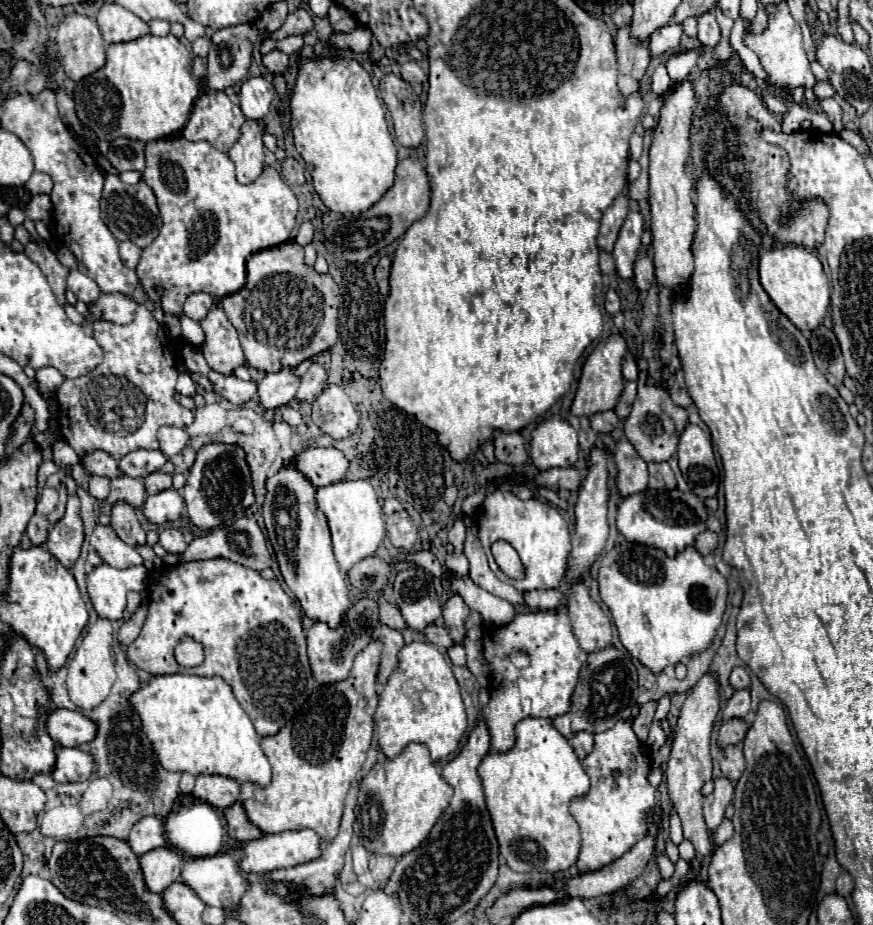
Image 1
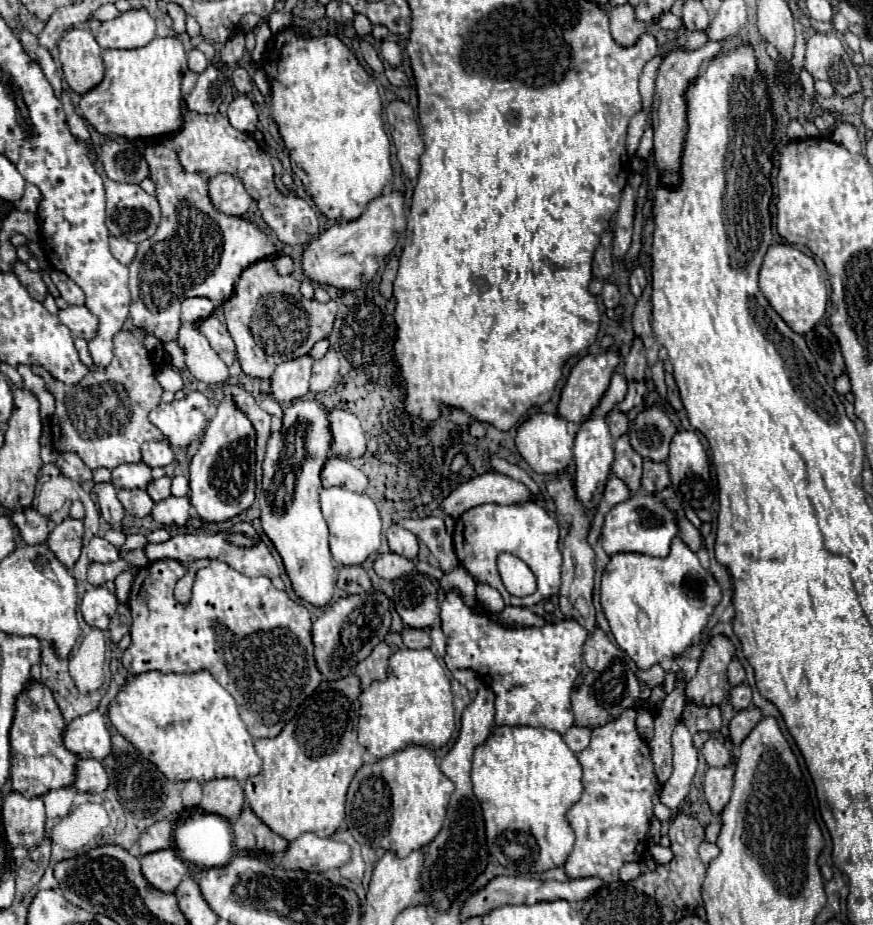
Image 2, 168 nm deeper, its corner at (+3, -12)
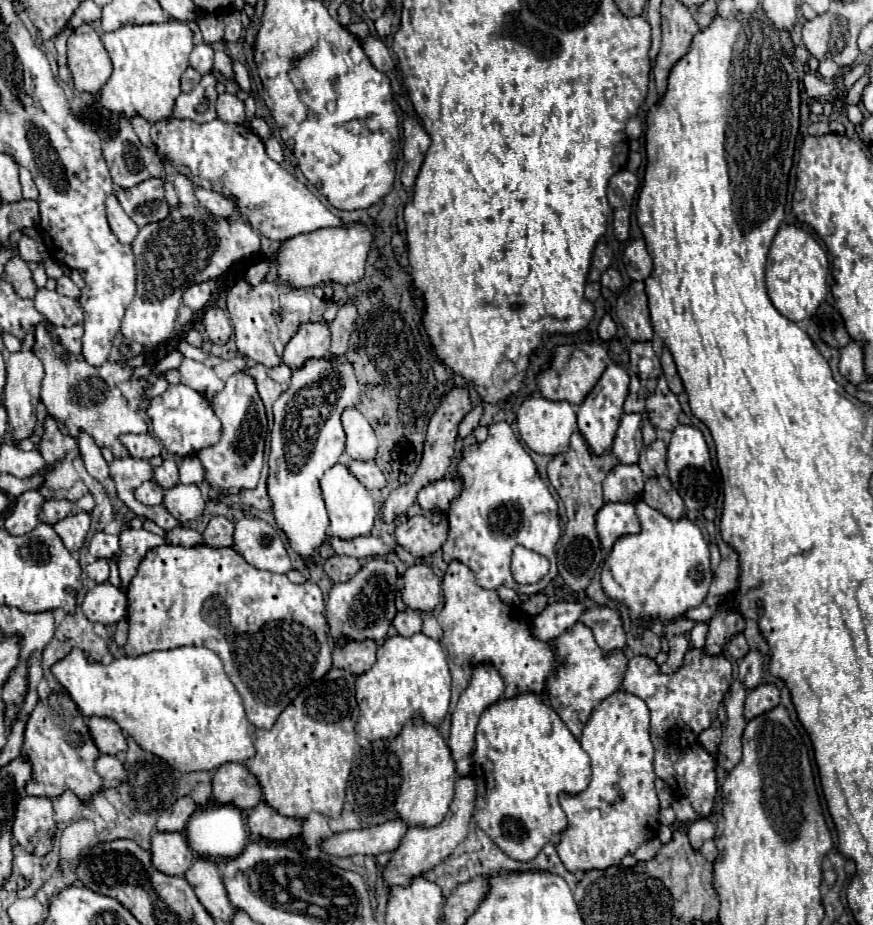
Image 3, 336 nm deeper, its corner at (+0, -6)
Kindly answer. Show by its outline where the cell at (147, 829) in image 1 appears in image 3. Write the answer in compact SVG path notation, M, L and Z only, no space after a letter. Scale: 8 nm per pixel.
M192 796L178 798L158 820L156 828L160 832L182 832L186 828L188 818L198 810L198 804L194 802Z

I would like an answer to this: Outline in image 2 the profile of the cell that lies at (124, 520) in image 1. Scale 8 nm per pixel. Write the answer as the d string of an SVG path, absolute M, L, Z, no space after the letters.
M97 484L95 492L97 492L97 498L99 498L99 510L101 510L101 516L105 518L105 522L109 526L113 526L115 530L121 530L125 510L115 496L117 490L113 488L113 484Z

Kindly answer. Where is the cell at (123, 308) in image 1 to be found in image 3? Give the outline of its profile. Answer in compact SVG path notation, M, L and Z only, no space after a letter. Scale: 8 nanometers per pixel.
M46 288L38 290L34 296L36 310L56 326L74 326L84 320L84 312L74 298L50 292Z

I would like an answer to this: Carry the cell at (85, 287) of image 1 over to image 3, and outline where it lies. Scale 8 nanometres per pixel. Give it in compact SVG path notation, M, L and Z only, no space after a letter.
M60 276L56 280L56 292L58 294L64 294L68 298L78 298L80 296L80 288L68 276Z

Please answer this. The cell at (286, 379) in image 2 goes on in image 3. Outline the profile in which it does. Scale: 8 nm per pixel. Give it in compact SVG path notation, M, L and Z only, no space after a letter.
M306 322L284 348L284 362L300 368L308 358L324 358L330 346L330 322Z

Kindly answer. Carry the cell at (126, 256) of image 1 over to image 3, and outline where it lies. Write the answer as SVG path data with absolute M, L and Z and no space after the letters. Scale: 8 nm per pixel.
M110 194L106 198L106 214L108 214L110 228L118 236L118 240L122 244L132 244L132 240L138 234L138 226L132 222L132 218L128 218L128 214L122 210L122 206L114 194Z

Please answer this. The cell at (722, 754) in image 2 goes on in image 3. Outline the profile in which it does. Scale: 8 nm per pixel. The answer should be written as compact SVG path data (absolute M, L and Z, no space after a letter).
M716 718L716 720L712 720L712 726L700 734L700 744L702 744L708 752L714 754L714 752L718 750L720 738L722 738L722 726L720 726L720 720Z

